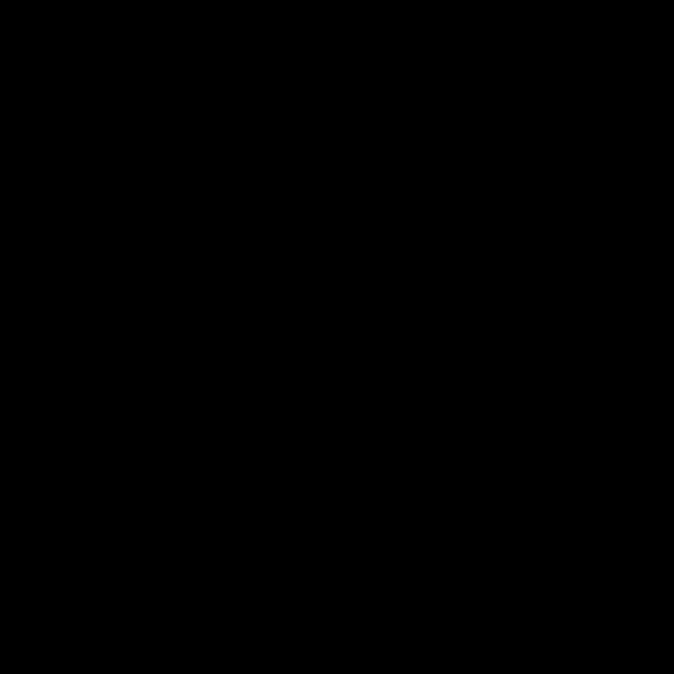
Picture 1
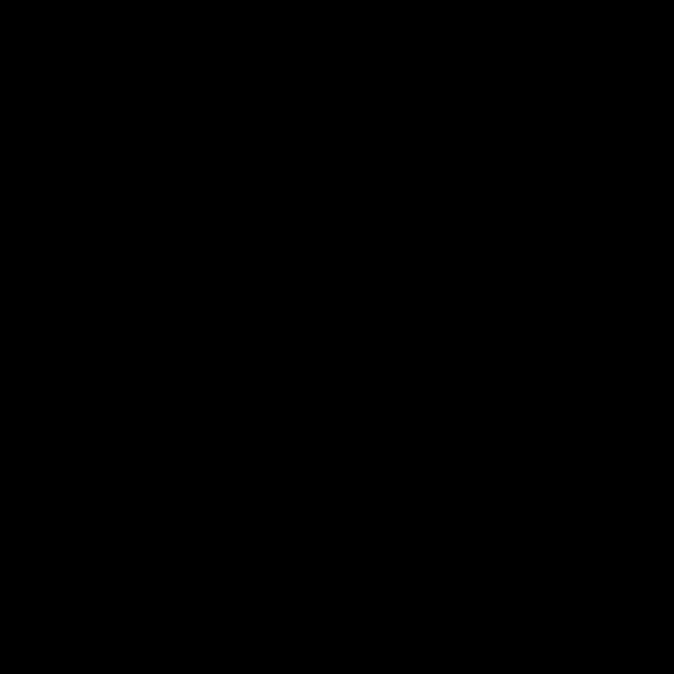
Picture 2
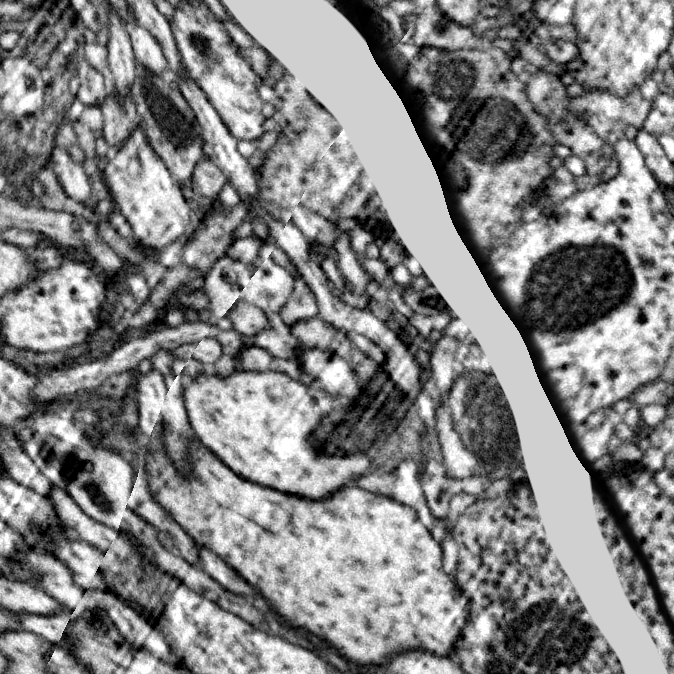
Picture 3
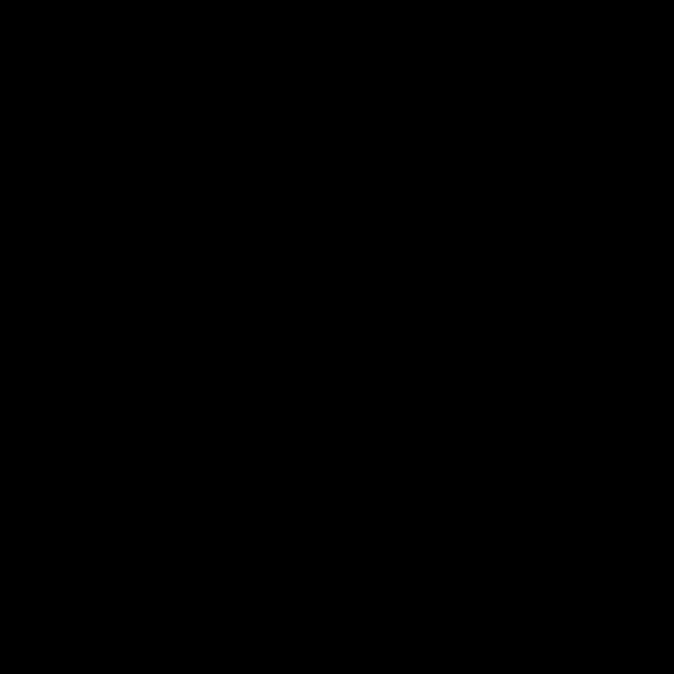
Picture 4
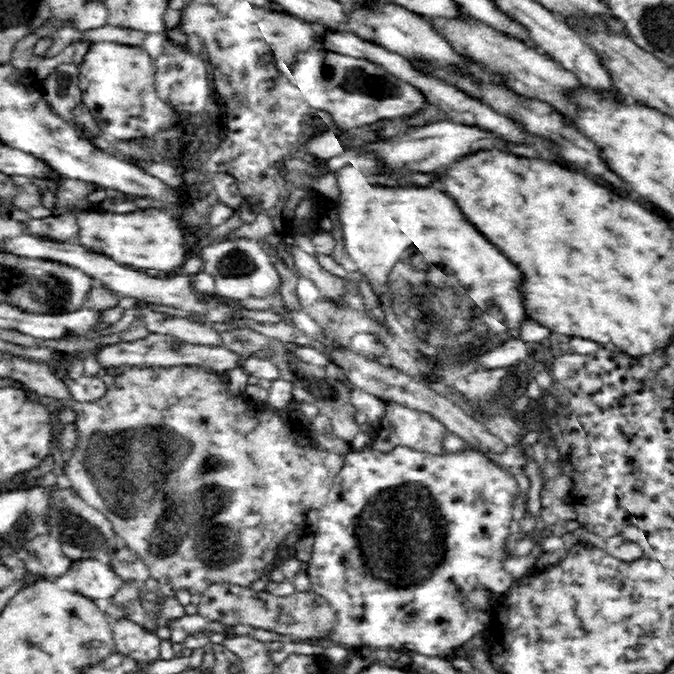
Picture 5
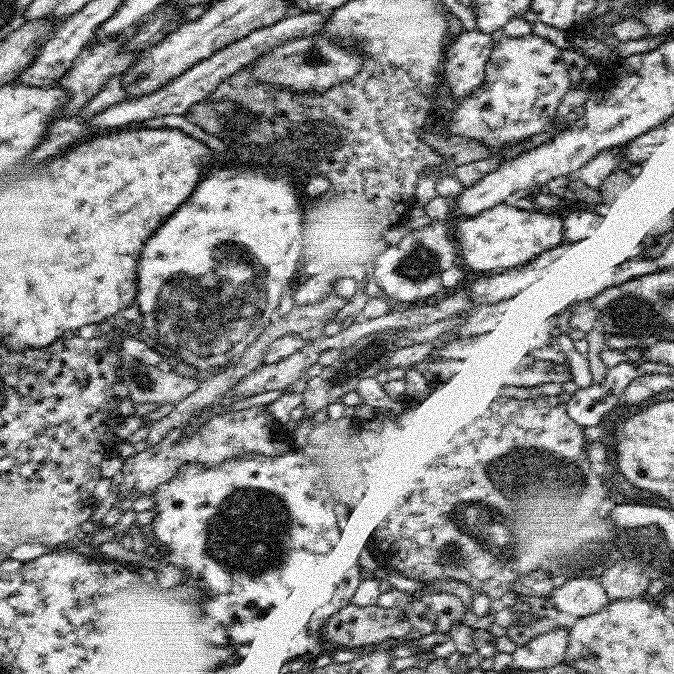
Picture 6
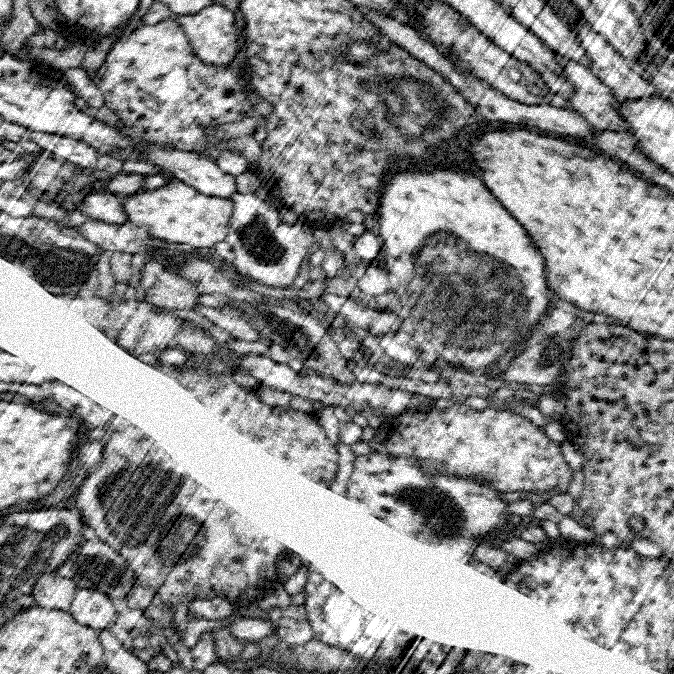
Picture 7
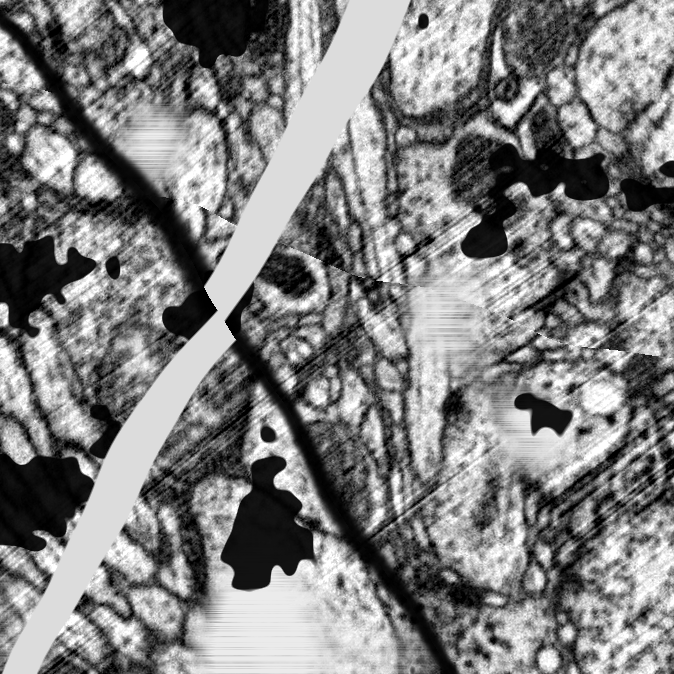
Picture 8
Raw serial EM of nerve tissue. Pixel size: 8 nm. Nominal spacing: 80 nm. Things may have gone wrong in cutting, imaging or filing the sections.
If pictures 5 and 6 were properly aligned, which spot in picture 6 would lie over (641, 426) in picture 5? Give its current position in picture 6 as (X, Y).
(38, 413)

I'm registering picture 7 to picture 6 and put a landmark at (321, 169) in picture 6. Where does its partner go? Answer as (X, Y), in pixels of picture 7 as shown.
(354, 153)

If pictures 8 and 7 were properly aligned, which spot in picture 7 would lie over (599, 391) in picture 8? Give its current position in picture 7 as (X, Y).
(342, 613)

